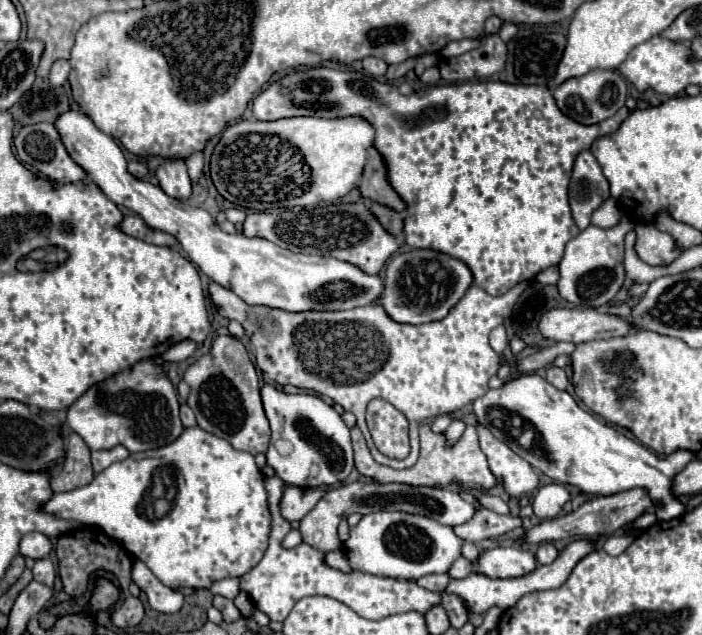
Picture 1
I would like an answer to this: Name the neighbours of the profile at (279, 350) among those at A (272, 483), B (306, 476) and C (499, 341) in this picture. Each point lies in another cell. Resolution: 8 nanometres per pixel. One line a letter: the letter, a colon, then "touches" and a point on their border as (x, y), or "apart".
A: apart
B: touches (273, 382)
C: touches (490, 343)

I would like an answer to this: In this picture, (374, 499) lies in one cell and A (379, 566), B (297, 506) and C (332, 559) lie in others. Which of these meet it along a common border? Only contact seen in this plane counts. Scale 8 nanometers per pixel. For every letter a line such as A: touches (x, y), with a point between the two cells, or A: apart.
A: touches (411, 513)
B: touches (314, 505)
C: touches (333, 550)

